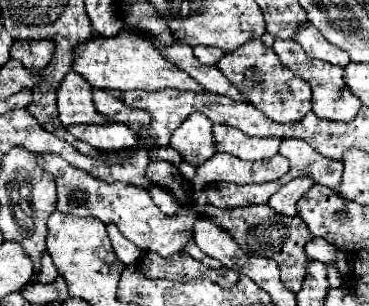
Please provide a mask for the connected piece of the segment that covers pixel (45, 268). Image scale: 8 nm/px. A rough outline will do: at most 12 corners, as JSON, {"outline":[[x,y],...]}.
{"outline":[[44,251],[38,281],[50,283],[58,277],[50,253]]}

